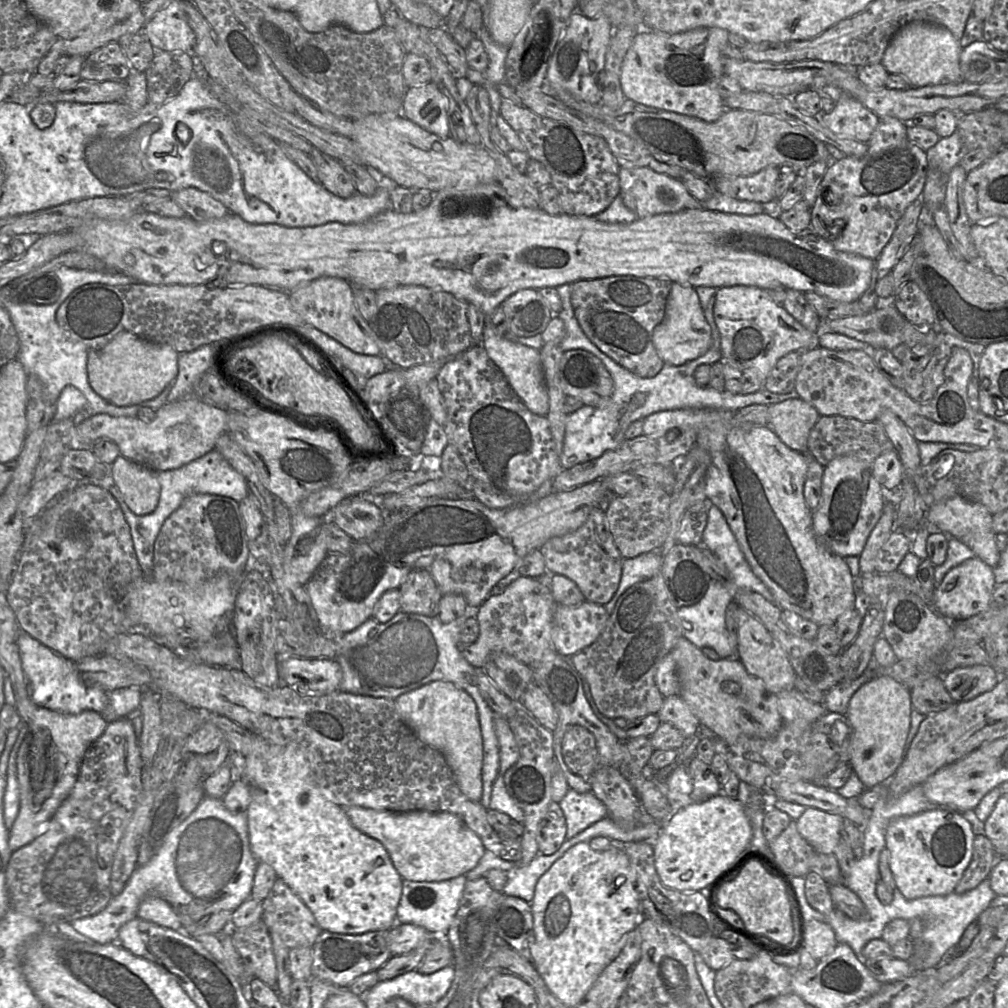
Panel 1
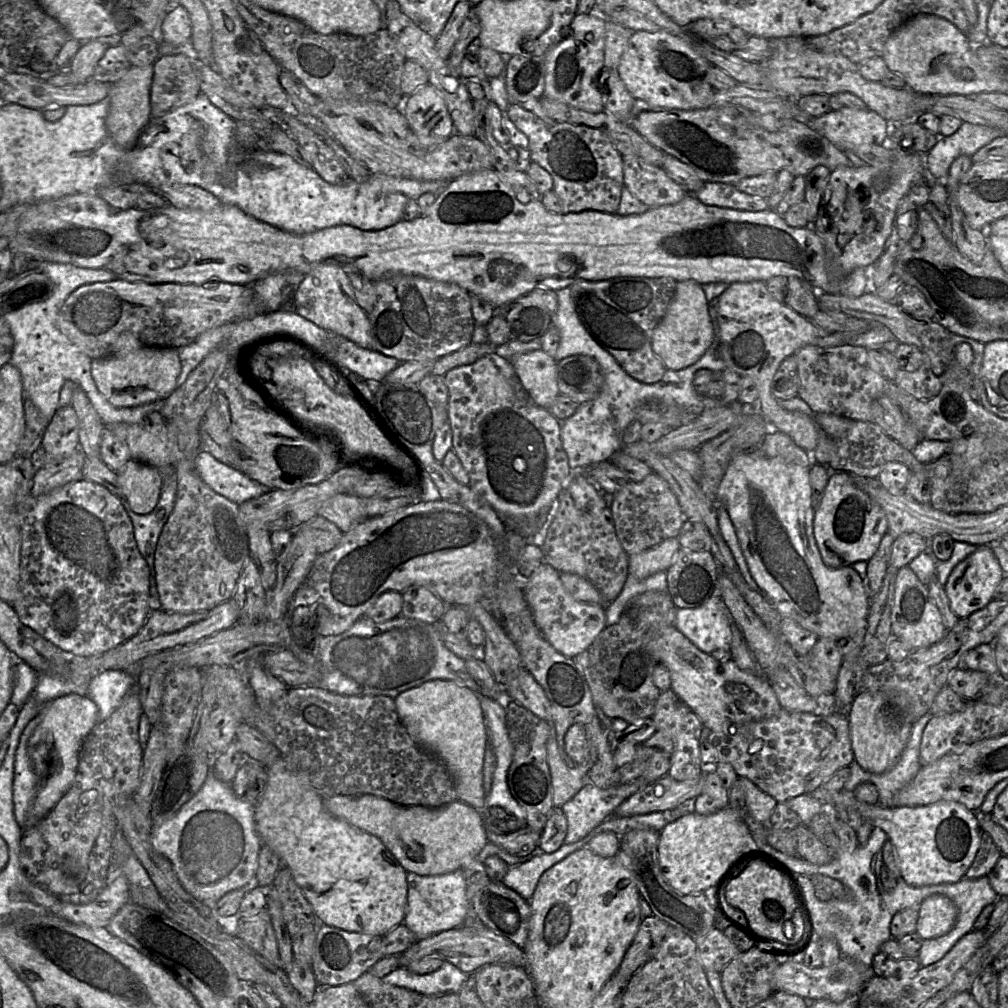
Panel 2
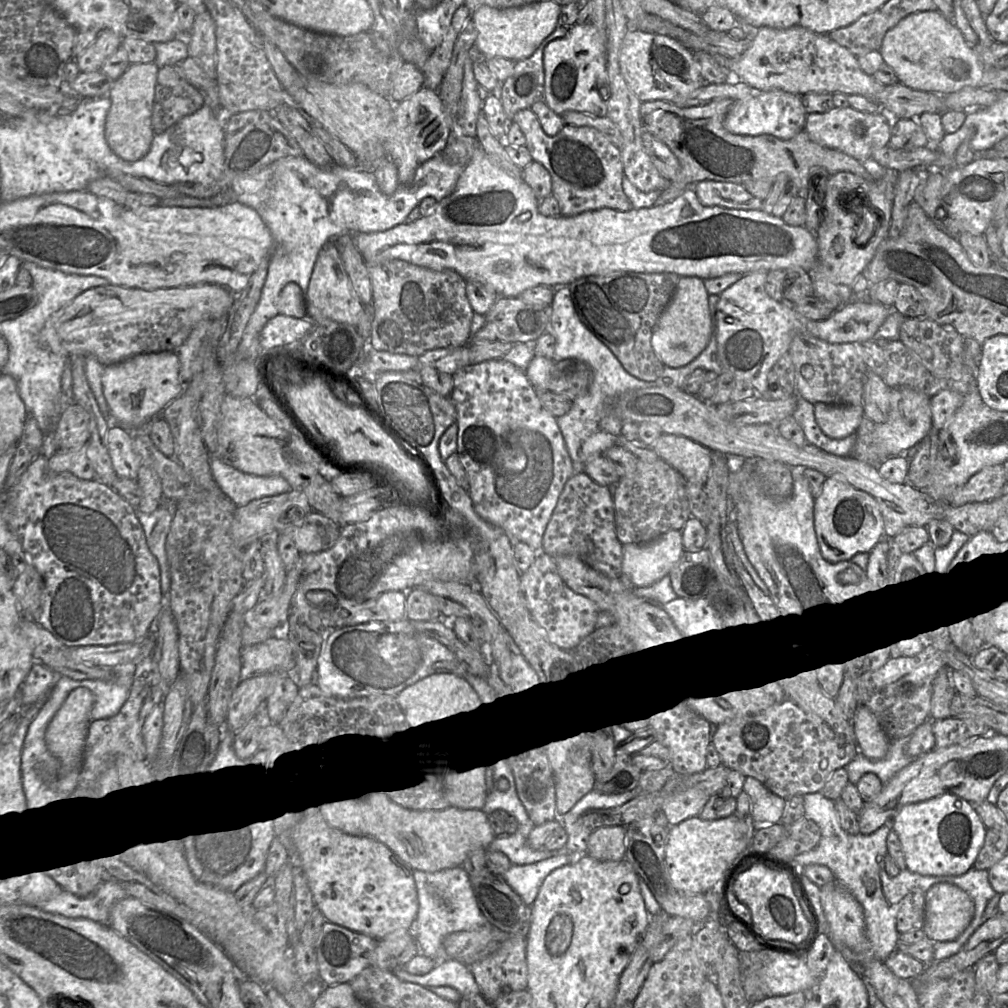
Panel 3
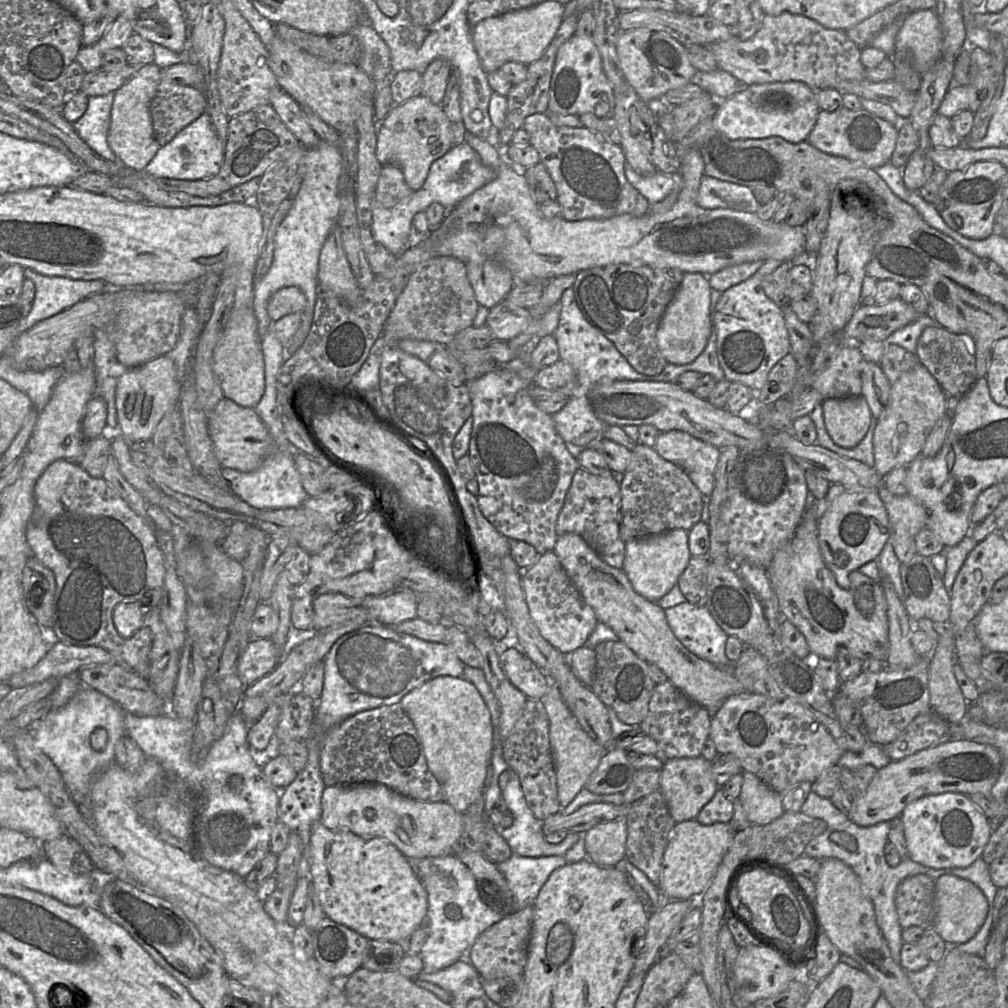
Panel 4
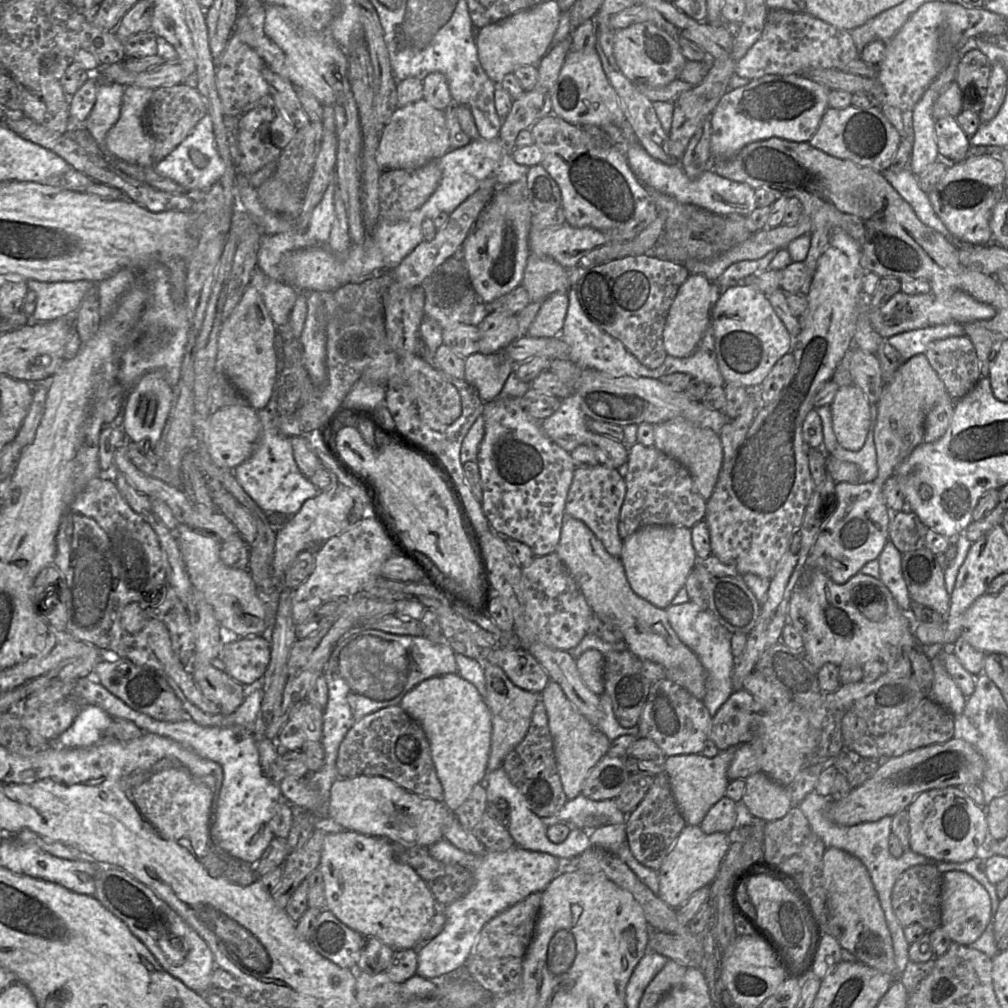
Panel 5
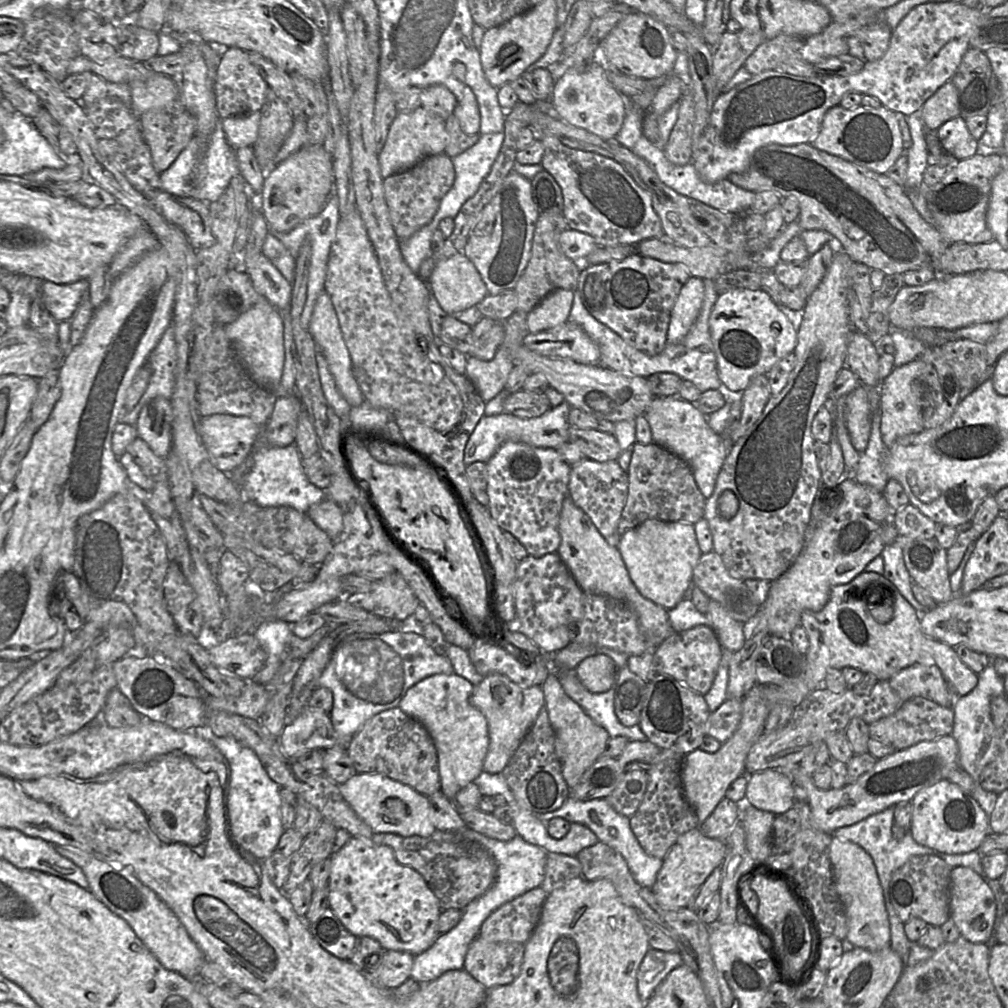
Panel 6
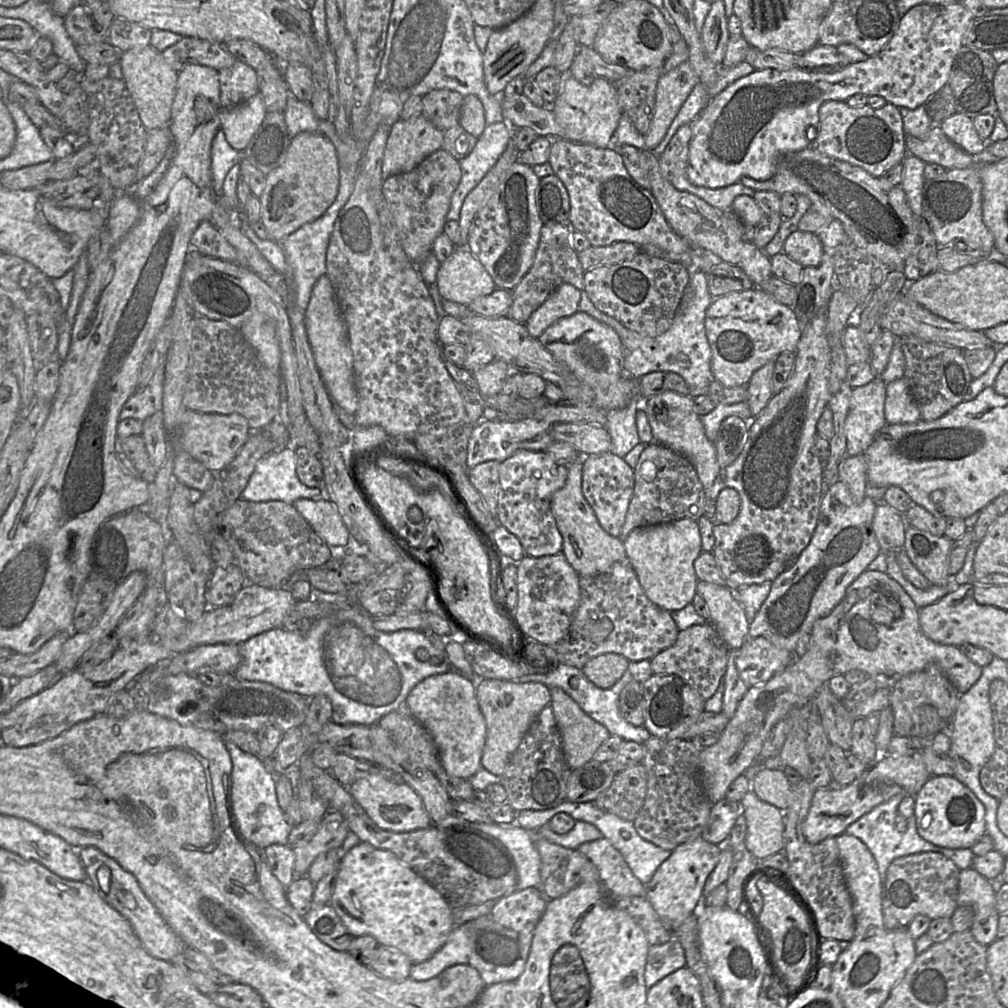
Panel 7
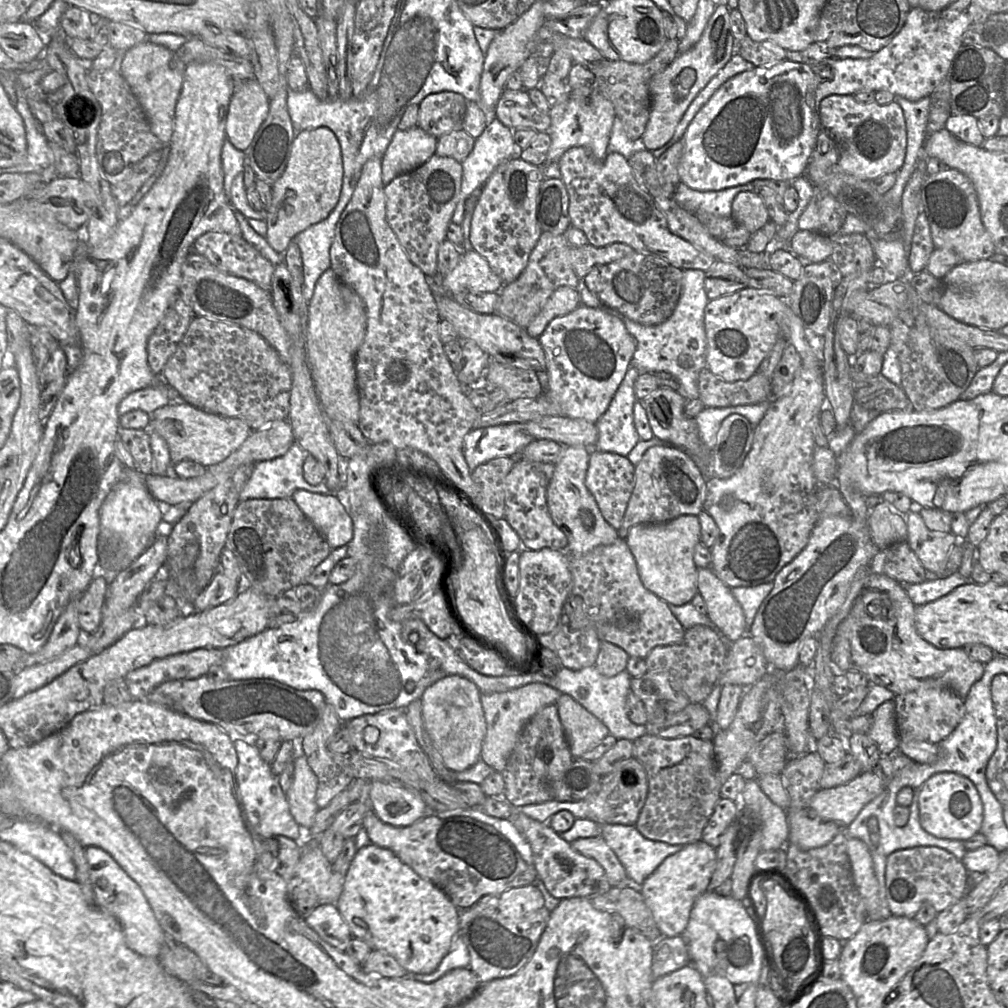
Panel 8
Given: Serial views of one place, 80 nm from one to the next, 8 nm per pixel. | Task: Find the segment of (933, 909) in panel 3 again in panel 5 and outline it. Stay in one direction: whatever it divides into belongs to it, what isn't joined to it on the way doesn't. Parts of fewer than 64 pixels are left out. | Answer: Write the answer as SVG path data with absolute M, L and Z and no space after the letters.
M964 871L943 873L940 892L941 924L953 942L970 945L986 929L991 917L991 899L987 890Z

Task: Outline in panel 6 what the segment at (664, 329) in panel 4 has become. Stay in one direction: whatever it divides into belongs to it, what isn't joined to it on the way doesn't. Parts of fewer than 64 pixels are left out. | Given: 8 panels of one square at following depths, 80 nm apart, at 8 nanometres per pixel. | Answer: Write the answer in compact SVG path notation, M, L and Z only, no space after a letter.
M691 276L682 286L670 315L667 343L679 343L695 322L704 299L704 283Z

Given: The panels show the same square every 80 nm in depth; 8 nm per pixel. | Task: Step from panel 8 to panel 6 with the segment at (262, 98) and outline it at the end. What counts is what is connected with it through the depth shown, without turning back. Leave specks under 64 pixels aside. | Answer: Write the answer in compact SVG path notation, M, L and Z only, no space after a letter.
M259 110L221 119L221 126L229 145L233 149L252 147L257 140L260 118Z

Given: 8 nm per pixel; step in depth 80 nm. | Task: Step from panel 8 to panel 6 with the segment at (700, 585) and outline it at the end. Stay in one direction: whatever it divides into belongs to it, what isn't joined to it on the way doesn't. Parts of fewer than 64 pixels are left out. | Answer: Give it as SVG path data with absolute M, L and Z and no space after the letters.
M709 600L706 616L724 650L736 653L743 647L744 624L733 619L720 603Z

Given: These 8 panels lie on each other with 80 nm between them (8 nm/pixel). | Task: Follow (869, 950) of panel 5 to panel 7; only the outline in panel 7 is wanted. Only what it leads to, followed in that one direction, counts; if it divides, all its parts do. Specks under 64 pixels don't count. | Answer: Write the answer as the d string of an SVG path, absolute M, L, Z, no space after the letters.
M845 832L836 837L847 888L852 898L855 936L864 936L871 927L885 928L882 909L881 880L876 861L868 847L857 837Z

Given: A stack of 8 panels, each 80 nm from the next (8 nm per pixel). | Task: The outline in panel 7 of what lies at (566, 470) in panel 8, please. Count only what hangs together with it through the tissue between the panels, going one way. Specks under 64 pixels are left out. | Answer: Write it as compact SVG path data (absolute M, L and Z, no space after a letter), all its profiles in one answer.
M578 458L568 465L564 485L551 498L551 509L557 529L562 536L561 552L579 576L594 576L605 573L618 562L629 562L623 541L606 533L599 525L581 490L582 462Z

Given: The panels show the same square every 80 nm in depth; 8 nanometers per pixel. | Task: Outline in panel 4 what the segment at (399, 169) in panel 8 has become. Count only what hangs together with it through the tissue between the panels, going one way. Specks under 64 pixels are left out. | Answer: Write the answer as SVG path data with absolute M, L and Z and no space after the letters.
M421 94L393 106L379 127L375 155L382 166L397 165L408 186L416 191L423 186L432 163L452 146L449 121L444 110Z

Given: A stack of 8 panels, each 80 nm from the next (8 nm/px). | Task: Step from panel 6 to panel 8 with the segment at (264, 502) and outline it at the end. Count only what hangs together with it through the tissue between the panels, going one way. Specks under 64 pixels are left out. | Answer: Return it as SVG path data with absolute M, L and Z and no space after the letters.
M294 441L284 455L271 460L257 462L253 465L251 474L240 492L239 501L249 499L292 498L293 493L297 489L304 489L319 494L330 493L330 490L324 481L317 485L312 485L304 479L303 464L308 455L311 454L303 449L299 443Z

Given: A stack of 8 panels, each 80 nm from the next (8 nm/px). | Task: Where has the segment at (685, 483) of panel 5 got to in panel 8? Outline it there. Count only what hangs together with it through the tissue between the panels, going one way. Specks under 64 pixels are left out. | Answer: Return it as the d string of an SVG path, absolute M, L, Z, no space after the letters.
M661 445L650 447L634 469L634 487L623 516L621 527L617 530L618 538L625 539L630 528L638 524L662 524L682 515L698 516L703 510L707 477L703 475L696 461L684 450Z

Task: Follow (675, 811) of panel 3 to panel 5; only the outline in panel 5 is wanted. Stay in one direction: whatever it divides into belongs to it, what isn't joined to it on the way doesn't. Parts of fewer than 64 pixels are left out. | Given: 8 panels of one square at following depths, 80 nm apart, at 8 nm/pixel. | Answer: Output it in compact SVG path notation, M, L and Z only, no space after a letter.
M731 746L712 758L702 754L666 756L664 770L669 776L673 796L687 825L700 826L711 807L725 795L730 782L727 771L737 749L738 746Z

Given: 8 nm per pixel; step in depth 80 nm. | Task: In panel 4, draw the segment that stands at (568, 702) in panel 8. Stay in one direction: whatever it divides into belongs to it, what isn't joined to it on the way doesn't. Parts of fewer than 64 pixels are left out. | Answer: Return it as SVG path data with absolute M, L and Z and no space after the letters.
M553 682L540 700L549 720L549 740L557 775L558 796L561 807L564 808L585 788L590 775L597 769L607 749L592 739L580 726Z

